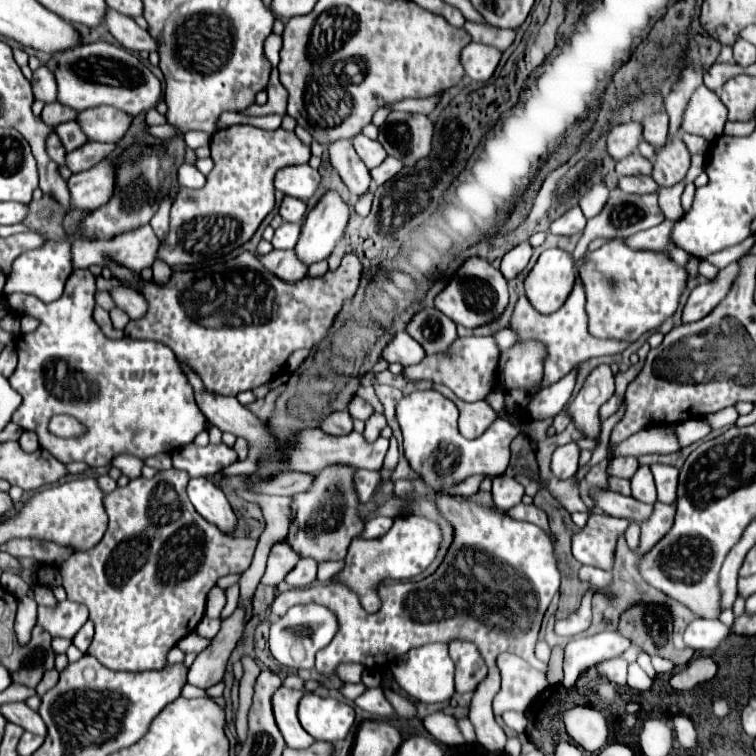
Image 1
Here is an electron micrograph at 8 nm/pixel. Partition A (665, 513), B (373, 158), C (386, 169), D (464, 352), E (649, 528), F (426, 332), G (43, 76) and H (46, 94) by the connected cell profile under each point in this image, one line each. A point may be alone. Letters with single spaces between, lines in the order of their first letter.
A E
B
C
D
F
G H

